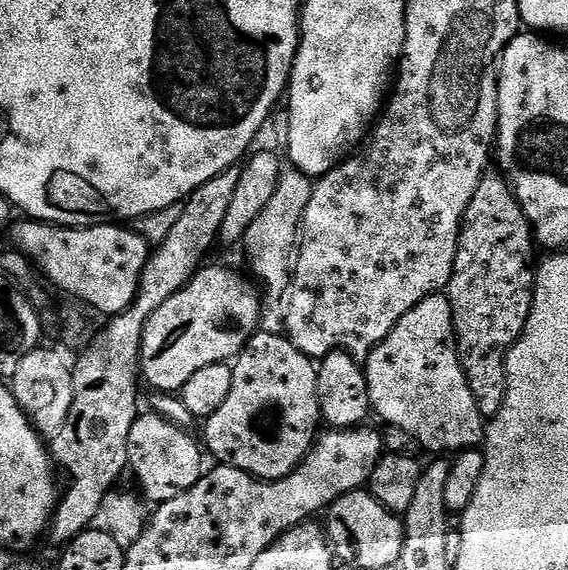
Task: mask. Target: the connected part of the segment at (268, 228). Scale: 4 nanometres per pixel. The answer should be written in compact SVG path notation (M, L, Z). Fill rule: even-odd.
M292 163L281 165L279 182L270 198L270 203L258 214L254 223L244 233L242 246L246 248L246 254L250 260L250 266L255 276L266 284L266 298L272 302L280 303L284 295L291 289L291 273L294 269L295 253L299 243L299 228L302 216L312 195L313 179Z

